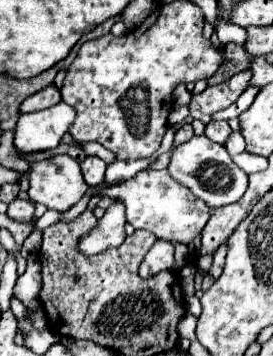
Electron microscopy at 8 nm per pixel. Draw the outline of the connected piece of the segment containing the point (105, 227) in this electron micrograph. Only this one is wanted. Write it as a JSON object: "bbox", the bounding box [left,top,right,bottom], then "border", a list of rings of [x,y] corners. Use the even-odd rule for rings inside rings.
{"bbox":[79,202,125,254],"border":[[[113,202],[105,216],[99,220],[99,226],[81,238],[79,248],[83,254],[99,254],[111,246],[119,246],[125,240],[125,208],[121,202]]]}

